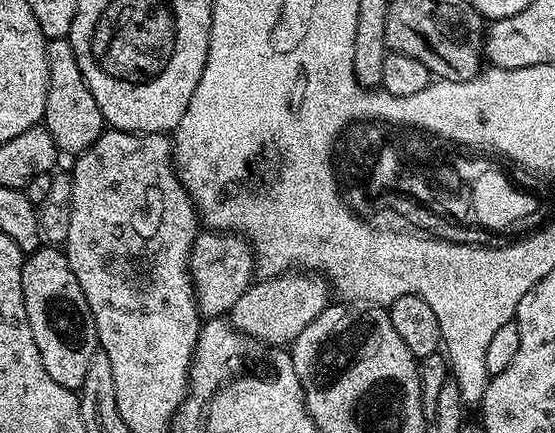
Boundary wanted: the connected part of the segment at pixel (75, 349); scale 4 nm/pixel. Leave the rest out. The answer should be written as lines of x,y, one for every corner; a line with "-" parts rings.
43,244
38,250
26,255
21,272
21,288
25,296
25,316
29,316
29,328
33,328
33,340
37,340
37,352
41,352
41,364
45,364
45,372
49,372
49,376
53,376
53,380
57,380
61,388
78,392
85,384
89,363
100,350
99,337
95,327
95,317
93,312
89,312
85,292
81,292
81,284
77,284
73,268
69,268
66,253
54,245

